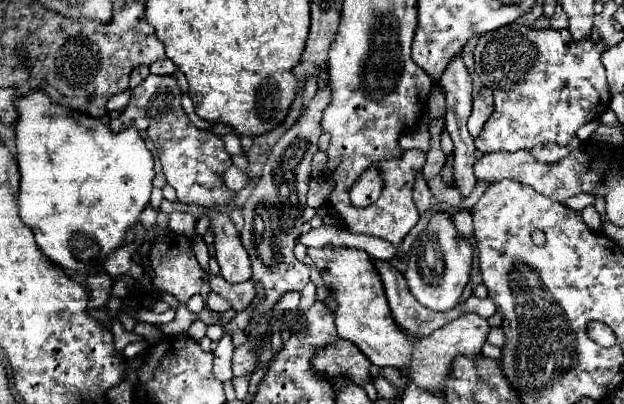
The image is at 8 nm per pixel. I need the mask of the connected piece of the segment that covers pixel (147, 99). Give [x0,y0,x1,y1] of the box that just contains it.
[109,75,235,207]

